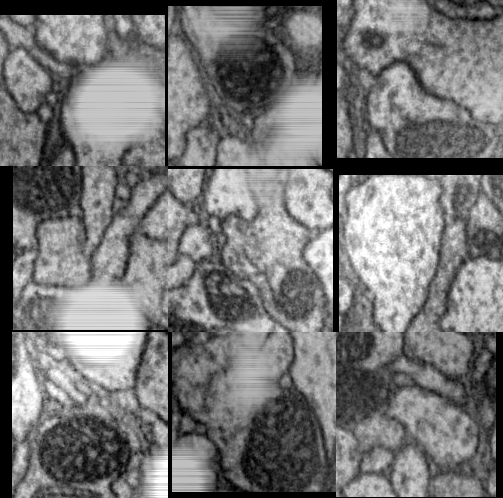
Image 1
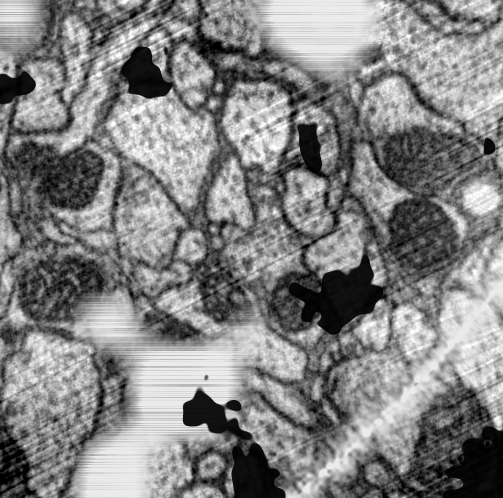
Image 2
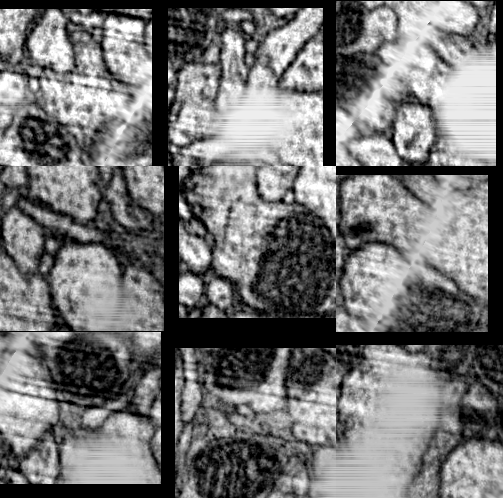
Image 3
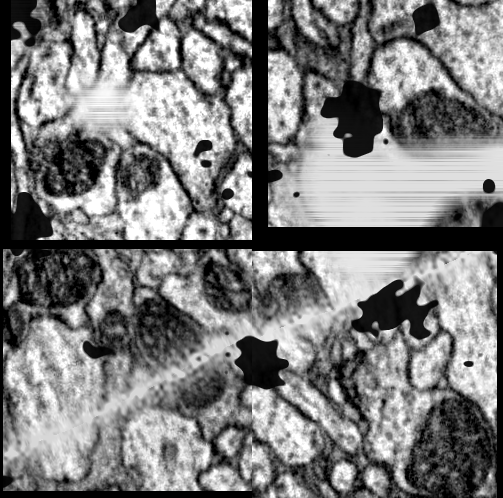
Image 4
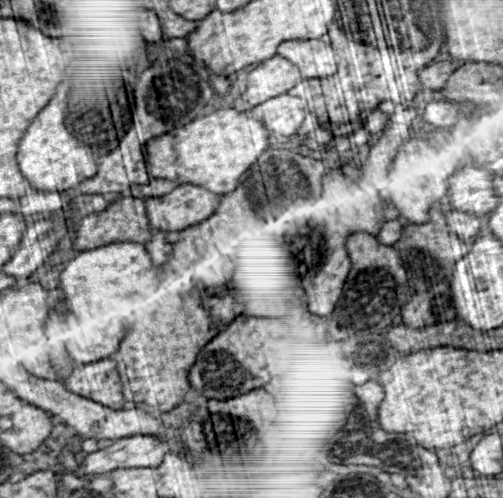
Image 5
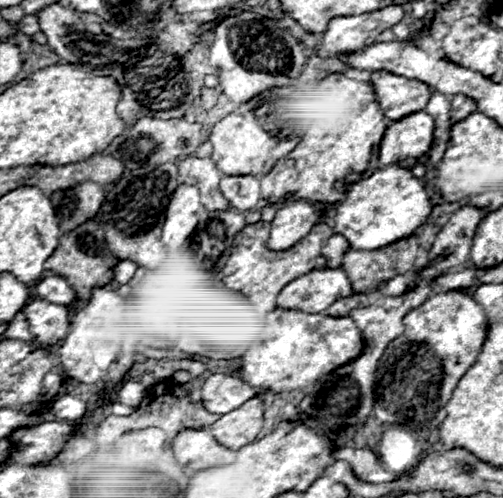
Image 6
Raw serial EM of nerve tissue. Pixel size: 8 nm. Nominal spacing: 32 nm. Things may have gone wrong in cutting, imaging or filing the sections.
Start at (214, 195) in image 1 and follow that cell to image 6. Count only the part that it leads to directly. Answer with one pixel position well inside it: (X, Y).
(293, 222)

